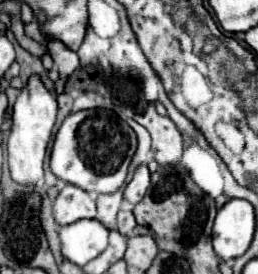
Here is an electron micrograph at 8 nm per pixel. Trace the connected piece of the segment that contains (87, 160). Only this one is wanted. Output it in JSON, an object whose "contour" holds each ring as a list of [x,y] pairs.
{"contour":[[[81,110],[71,112],[55,134],[51,150],[51,172],[87,192],[117,192],[127,178],[131,158],[137,150],[135,130],[123,122],[113,110]]]}

